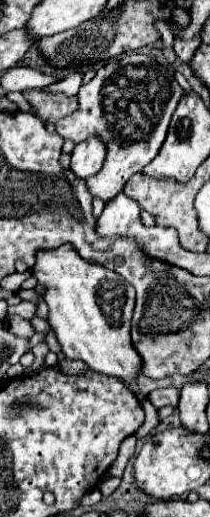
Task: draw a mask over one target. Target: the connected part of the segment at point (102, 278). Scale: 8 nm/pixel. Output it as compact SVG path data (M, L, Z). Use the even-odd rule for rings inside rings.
M69 244L51 252L37 252L37 264L31 272L41 284L47 284L43 298L49 306L49 326L57 334L63 354L83 360L99 374L127 382L133 380L139 374L141 362L129 340L135 306L133 286L113 270L99 264L85 264Z

